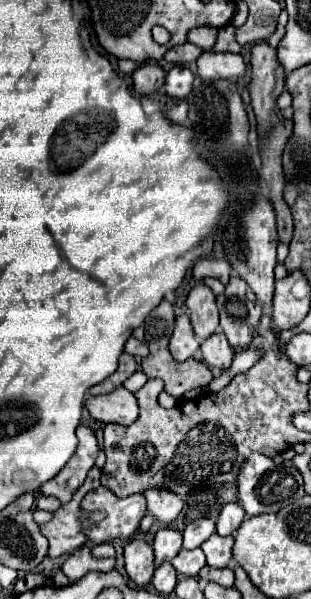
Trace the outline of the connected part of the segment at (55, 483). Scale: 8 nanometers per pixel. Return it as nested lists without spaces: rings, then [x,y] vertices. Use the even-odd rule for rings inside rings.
[[[79,425],[77,427],[77,439],[79,439],[79,447],[73,453],[73,457],[69,459],[69,463],[63,467],[63,471],[59,471],[59,475],[55,475],[55,479],[43,483],[43,487],[39,487],[39,493],[45,497],[55,497],[61,503],[67,503],[73,493],[83,485],[89,469],[93,467],[97,453],[99,453],[99,445],[95,439],[95,433],[85,427]]]

